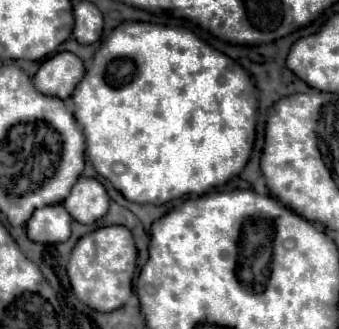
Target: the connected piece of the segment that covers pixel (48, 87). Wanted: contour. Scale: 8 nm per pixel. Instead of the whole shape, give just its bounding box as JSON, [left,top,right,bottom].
[34,51,84,99]

